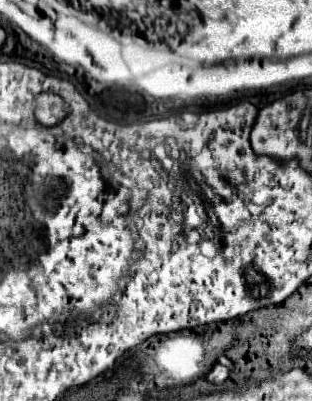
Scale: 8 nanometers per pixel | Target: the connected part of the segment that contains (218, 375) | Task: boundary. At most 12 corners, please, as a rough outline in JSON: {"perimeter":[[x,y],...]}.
{"perimeter":[[221,364],[205,376],[211,384],[223,384],[229,370]]}

